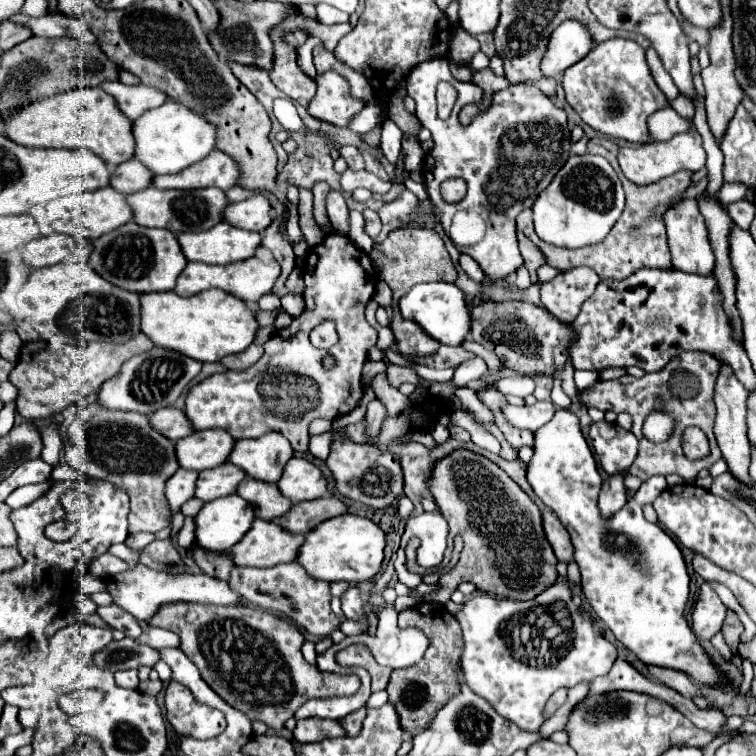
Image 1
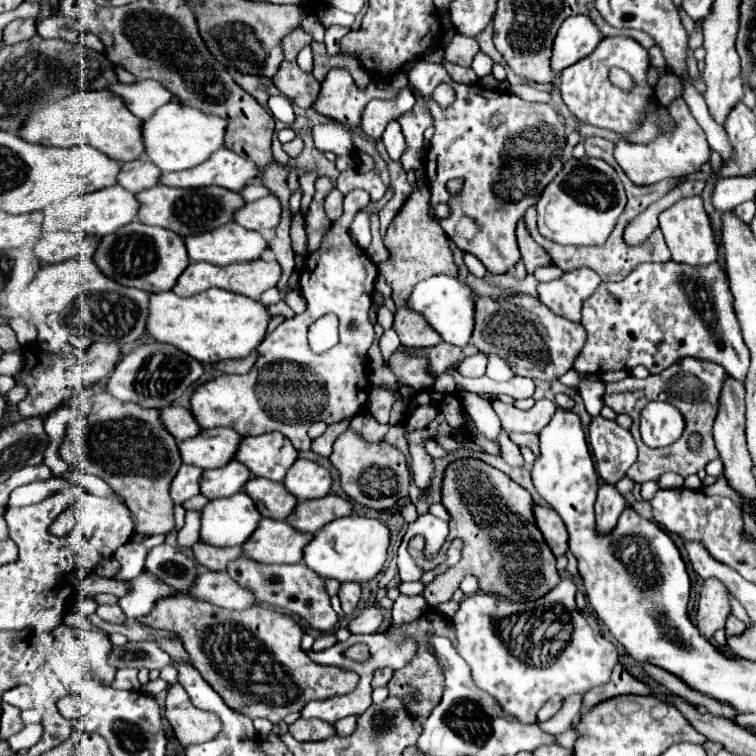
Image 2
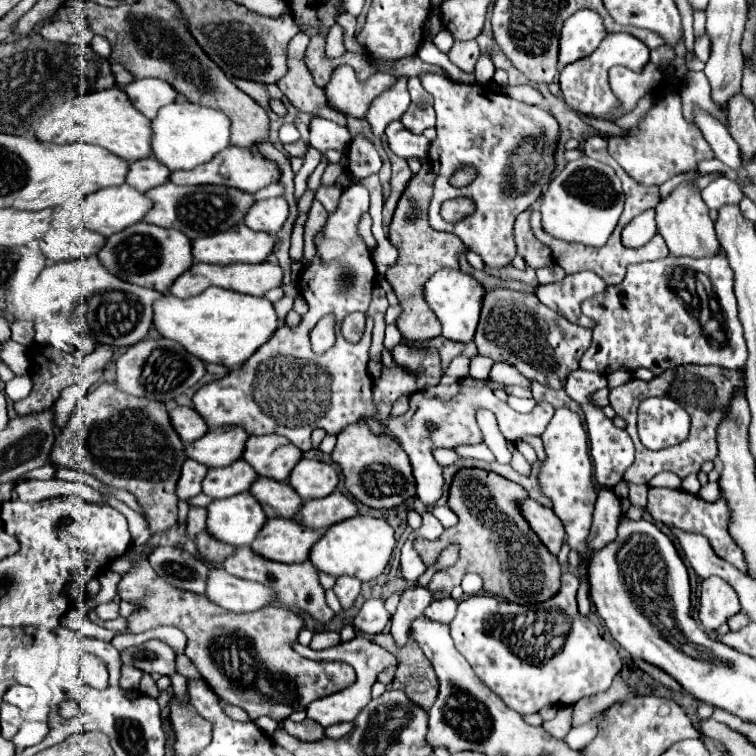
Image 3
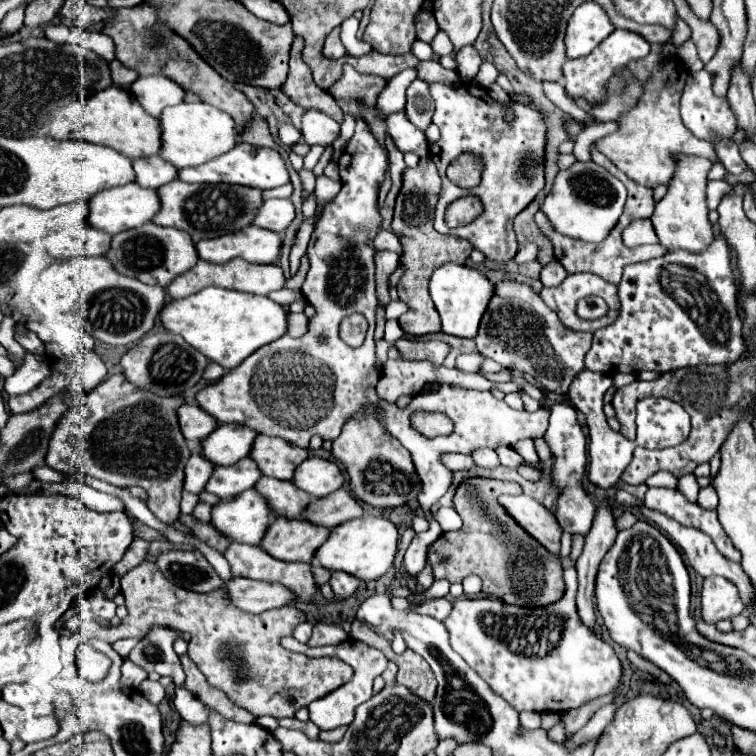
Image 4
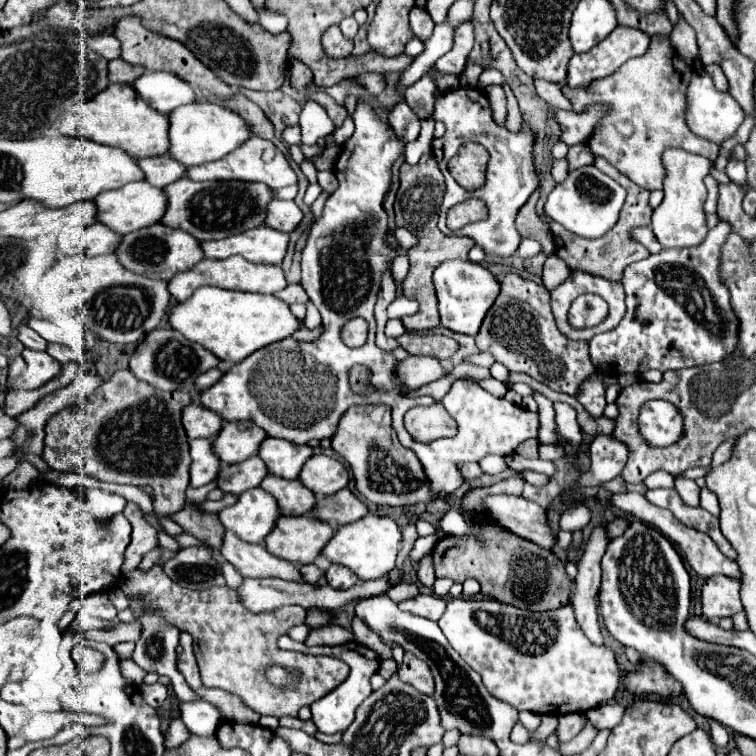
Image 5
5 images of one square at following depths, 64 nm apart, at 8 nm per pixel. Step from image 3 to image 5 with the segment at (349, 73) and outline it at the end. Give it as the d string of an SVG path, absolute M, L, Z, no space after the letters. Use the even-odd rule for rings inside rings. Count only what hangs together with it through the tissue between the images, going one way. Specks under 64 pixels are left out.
M370 72L370 74L362 74L362 76L358 76L356 80L358 80L360 84L364 84L364 86L370 90L370 96L378 96L378 94L386 88L386 80L384 80L382 74L374 74L374 72Z

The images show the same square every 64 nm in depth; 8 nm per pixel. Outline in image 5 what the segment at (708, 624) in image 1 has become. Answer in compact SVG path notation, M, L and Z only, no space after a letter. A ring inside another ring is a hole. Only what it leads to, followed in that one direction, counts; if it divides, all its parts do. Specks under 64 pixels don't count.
M730 576L706 578L702 586L702 616L706 620L720 620L742 612L740 582Z

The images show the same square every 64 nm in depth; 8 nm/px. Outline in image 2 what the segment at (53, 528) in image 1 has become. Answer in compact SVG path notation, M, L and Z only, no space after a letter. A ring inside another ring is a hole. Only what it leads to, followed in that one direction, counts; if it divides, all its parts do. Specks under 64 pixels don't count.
M62 512L56 522L50 526L50 532L54 536L66 536L74 528L74 516L70 512Z

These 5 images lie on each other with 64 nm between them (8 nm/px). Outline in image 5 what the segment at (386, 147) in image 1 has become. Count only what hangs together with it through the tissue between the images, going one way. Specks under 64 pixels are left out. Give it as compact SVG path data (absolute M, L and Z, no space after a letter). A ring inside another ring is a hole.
M396 102L388 112L388 122L392 124L394 132L404 140L406 144L416 140L420 134L420 118L414 114L414 110L404 102Z

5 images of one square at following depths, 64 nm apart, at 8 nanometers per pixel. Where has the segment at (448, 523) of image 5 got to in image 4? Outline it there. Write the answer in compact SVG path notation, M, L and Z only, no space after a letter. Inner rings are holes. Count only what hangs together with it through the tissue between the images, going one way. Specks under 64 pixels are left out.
M440 508L434 516L440 522L444 532L452 532L452 530L460 530L462 528L462 520L460 520L458 512L454 512L454 508Z

